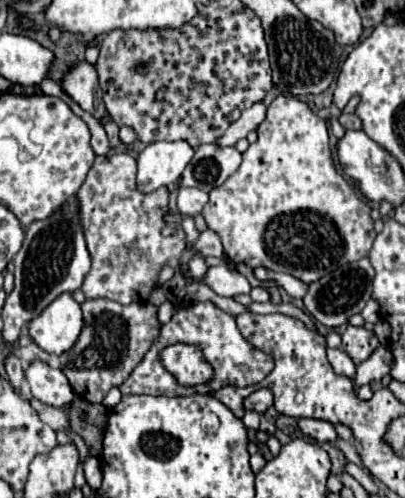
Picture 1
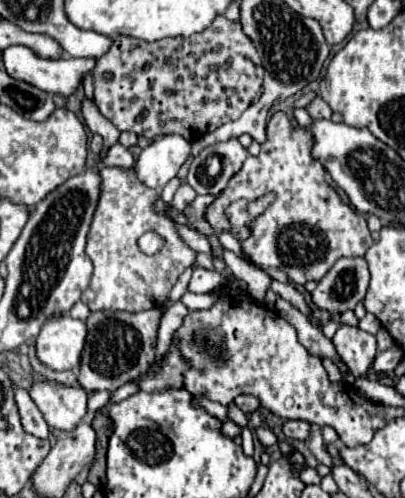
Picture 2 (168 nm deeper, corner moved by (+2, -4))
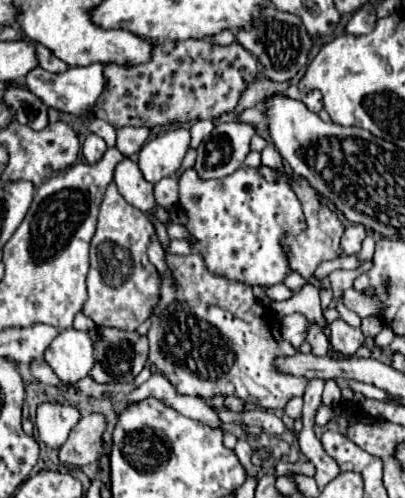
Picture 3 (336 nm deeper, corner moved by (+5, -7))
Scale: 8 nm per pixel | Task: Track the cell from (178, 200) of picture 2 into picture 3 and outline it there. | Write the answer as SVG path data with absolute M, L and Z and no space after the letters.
M167 176L165 180L159 180L153 186L153 196L157 200L159 206L163 206L165 210L177 210L177 202L179 202L179 186L177 186L177 178L175 176Z

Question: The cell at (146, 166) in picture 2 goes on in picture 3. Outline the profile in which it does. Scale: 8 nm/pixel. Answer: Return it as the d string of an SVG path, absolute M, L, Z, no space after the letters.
M183 126L149 140L139 150L139 168L145 180L155 184L165 176L173 176L185 158L185 148L189 148L189 130Z

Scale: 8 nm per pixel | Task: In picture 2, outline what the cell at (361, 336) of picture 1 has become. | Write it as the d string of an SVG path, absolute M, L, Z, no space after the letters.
M340 325L332 343L354 377L366 375L378 353L376 337L350 325Z

